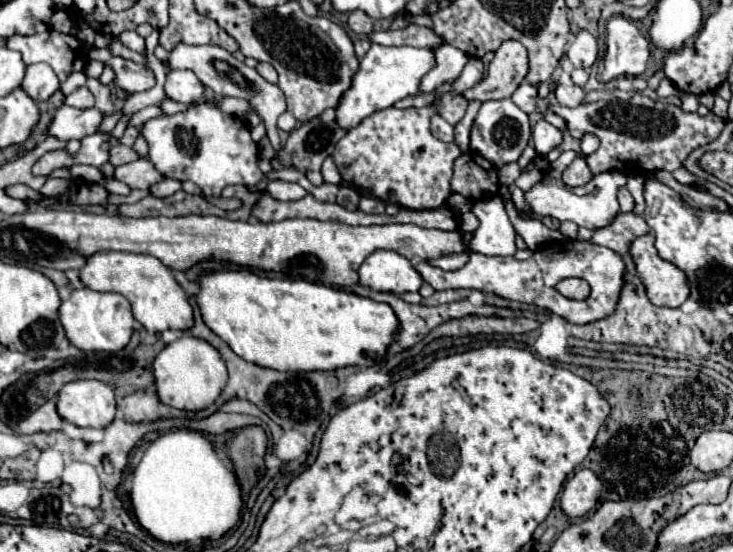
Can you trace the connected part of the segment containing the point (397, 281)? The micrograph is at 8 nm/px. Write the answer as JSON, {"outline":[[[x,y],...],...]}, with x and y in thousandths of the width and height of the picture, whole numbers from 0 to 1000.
{"outline":[[[535,453],[508,457],[488,489],[488,511],[513,529],[570,529],[576,500],[559,471]]]}

